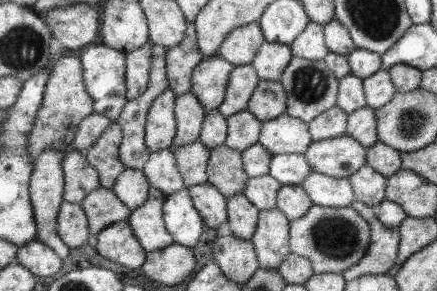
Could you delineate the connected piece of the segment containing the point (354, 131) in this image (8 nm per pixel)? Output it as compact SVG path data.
M360 107L348 114L347 134L356 139L360 146L370 147L378 141L378 122L375 111Z

